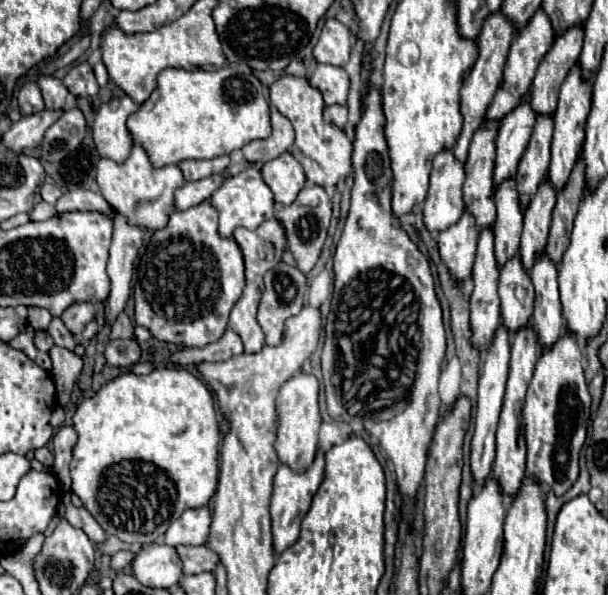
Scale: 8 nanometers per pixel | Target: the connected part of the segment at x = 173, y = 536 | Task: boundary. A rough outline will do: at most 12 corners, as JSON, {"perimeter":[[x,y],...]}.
{"perimeter":[[186,510],[164,536],[170,546],[206,544],[210,512]]}

